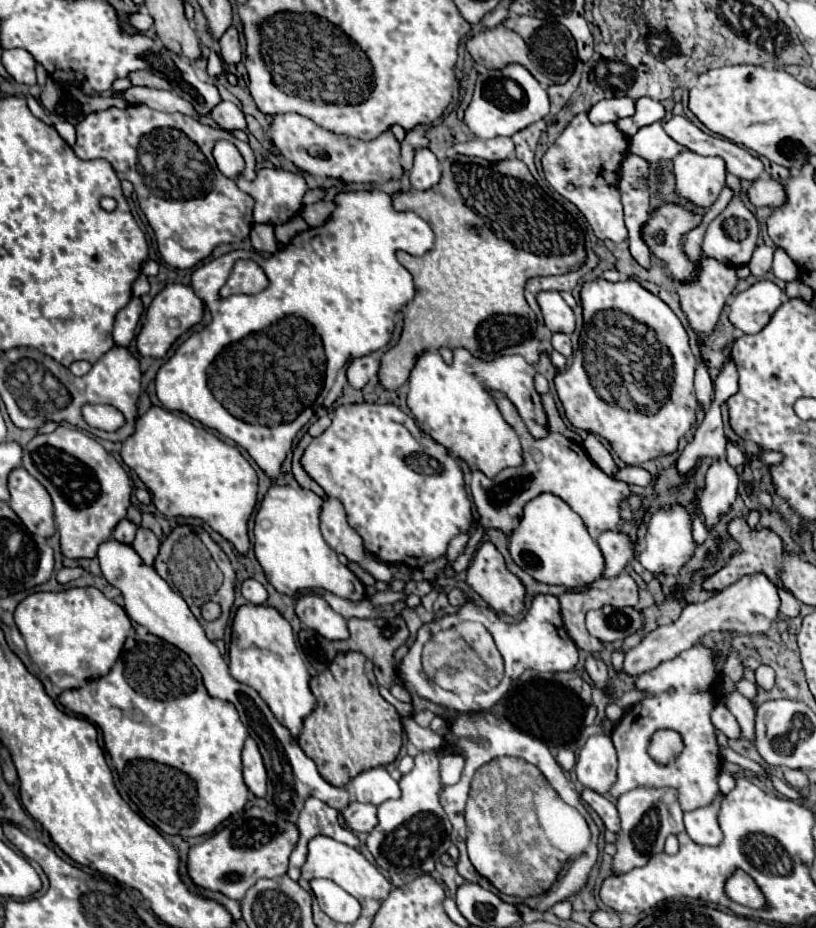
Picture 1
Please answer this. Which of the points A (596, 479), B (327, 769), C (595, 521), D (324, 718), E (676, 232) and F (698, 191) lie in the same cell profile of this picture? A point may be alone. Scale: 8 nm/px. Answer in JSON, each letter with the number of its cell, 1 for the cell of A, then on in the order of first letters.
{"A":1,"B":2,"C":1,"D":2,"E":3,"F":4}

